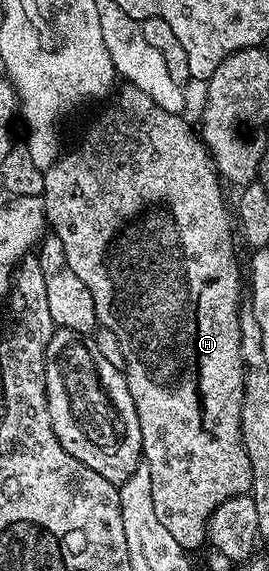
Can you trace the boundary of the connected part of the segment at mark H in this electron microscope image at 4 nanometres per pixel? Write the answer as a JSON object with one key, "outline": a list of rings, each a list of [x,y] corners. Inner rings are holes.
{"outline":[[[131,84],[119,87],[110,102],[110,109],[91,126],[90,133],[86,136],[87,144],[82,144],[71,152],[70,149],[63,151],[58,161],[45,169],[42,204],[46,207],[49,231],[58,236],[60,242],[64,242],[64,258],[68,258],[68,266],[72,266],[73,272],[80,277],[80,282],[88,286],[88,294],[92,294],[99,325],[116,332],[120,349],[124,352],[124,375],[132,394],[132,402],[136,406],[136,418],[140,422],[142,459],[148,466],[148,474],[152,474],[152,502],[156,505],[156,515],[182,548],[193,550],[207,543],[206,524],[216,506],[233,496],[247,495],[252,482],[252,466],[248,462],[240,430],[244,368],[240,354],[242,335],[238,325],[238,299],[242,292],[244,296],[244,288],[243,285],[242,288],[238,285],[238,268],[234,265],[236,232],[232,227],[231,209],[230,212],[226,209],[226,200],[222,197],[224,184],[210,157],[210,149],[203,144],[201,135],[195,129],[194,132],[190,129],[189,122],[182,120],[186,118],[179,114],[168,114],[168,110],[156,106],[156,102],[152,102],[152,98],[144,94],[144,90]]]}

